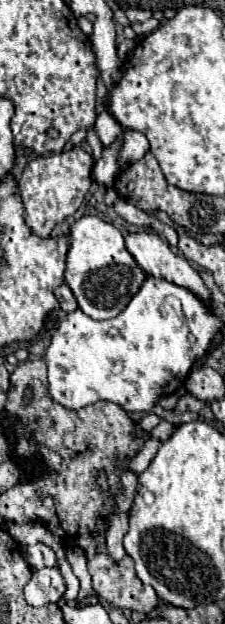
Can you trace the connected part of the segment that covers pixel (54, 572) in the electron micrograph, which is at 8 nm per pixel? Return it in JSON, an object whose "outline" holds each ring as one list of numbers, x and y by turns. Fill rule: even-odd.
{"outline":[[46,567,34,571,32,579,24,587,24,597,32,607,44,607,48,603,58,603,66,591,66,581,58,567]]}

